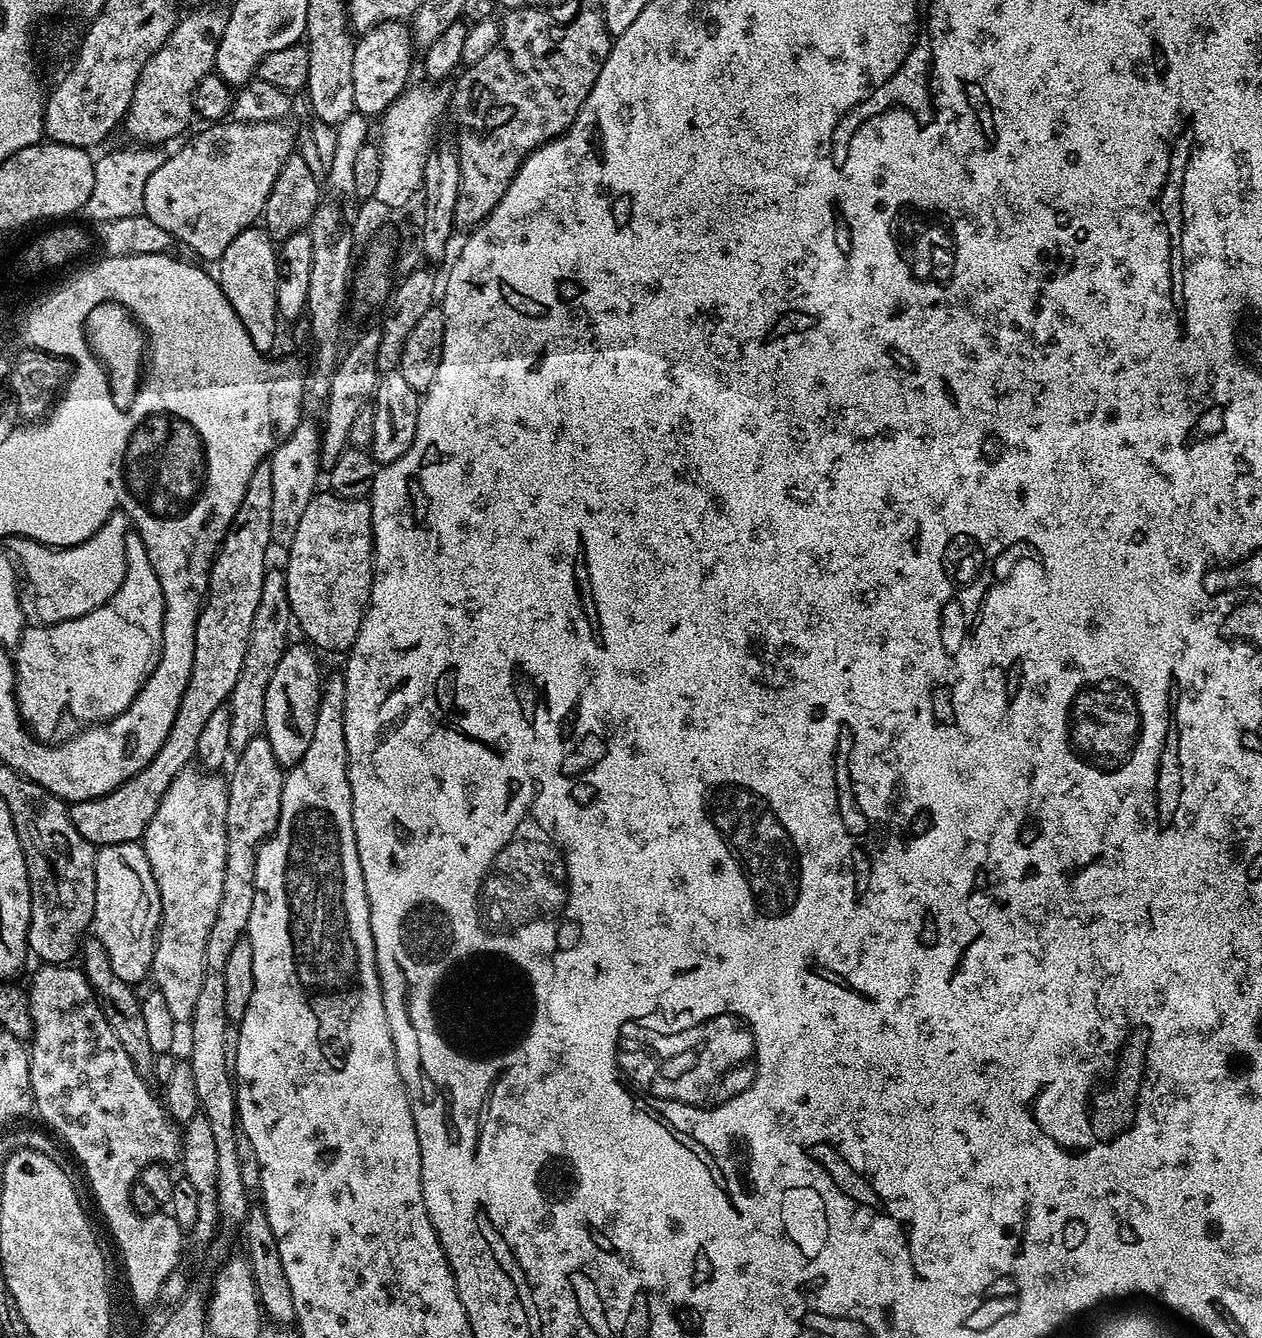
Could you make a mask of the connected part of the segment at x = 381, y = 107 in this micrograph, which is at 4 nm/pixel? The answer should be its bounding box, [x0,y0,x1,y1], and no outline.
[354,20,414,118]

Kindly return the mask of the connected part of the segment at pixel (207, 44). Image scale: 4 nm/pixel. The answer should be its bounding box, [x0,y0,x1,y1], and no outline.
[122,8,229,144]

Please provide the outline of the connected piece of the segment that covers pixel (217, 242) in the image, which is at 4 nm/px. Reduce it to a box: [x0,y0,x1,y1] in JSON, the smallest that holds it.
[143,119,294,262]

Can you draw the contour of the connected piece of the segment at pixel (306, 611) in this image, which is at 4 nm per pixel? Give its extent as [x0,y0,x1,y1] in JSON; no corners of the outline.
[283,490,374,653]

